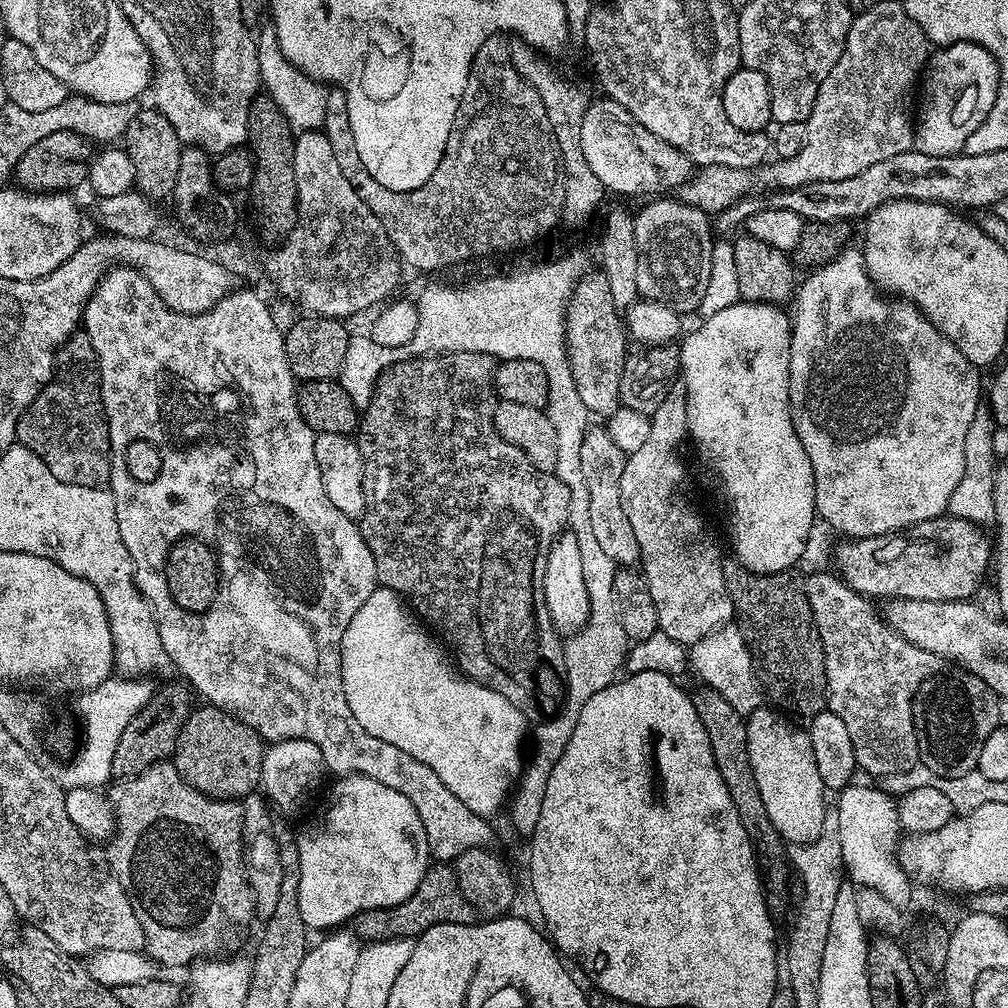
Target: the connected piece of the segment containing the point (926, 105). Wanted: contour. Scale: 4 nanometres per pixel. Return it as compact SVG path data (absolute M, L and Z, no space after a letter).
M960 40L956 44L945 44L937 47L935 51L929 55L926 65L926 75L922 80L922 88L924 84L924 93L918 96L918 123L914 128L914 148L915 151L922 154L934 154L935 156L955 156L963 153L968 148L968 139L970 134L974 134L982 126L985 116L990 114L990 110L996 101L996 95L1000 93L1000 67L996 65L996 60L985 50L982 45L971 40Z

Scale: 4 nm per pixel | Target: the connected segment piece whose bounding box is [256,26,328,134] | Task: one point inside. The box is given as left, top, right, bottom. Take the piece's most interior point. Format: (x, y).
(302, 98)

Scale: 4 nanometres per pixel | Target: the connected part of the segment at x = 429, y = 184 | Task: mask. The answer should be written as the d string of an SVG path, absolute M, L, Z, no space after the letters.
M498 38L486 42L484 51L476 59L468 94L464 98L464 106L460 108L446 158L442 159L443 163L438 165L434 174L430 174L426 183L410 190L412 196L386 190L386 186L374 182L374 178L370 178L362 166L362 158L358 158L356 148L350 148L348 152L334 150L334 158L338 158L338 166L342 166L346 178L356 187L358 198L362 198L369 210L381 219L401 261L409 269L412 267L420 272L430 272L447 264L476 260L499 248L532 240L550 231L556 223L561 223L565 202L561 148L550 126L549 114L541 95L522 79L512 64L513 51L510 42L502 42Z

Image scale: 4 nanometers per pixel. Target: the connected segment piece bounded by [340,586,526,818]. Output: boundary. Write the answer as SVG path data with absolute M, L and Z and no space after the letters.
M377 586L370 594L370 598L366 598L366 602L362 602L362 606L358 606L358 614L354 614L354 618L350 618L350 626L346 626L346 634L342 634L340 657L342 658L342 686L346 690L346 702L350 706L350 714L354 714L354 718L358 722L358 726L362 726L362 730L374 734L374 738L382 738L386 742L390 742L390 746L398 746L398 750L406 750L406 754L410 754L410 758L418 758L418 762L430 766L430 770L434 770L434 774L438 774L438 778L442 778L442 786L446 786L446 790L450 790L450 794L454 794L454 798L458 798L458 802L462 802L462 806L474 810L474 814L492 818L492 815L503 804L505 807L506 801L516 787L517 780L520 779L520 773L526 767L526 732L524 736L526 721L524 715L510 702L506 702L506 698L502 698L502 694L465 676L450 659L449 653L442 647L441 641L417 619L411 607L399 594L383 586Z

